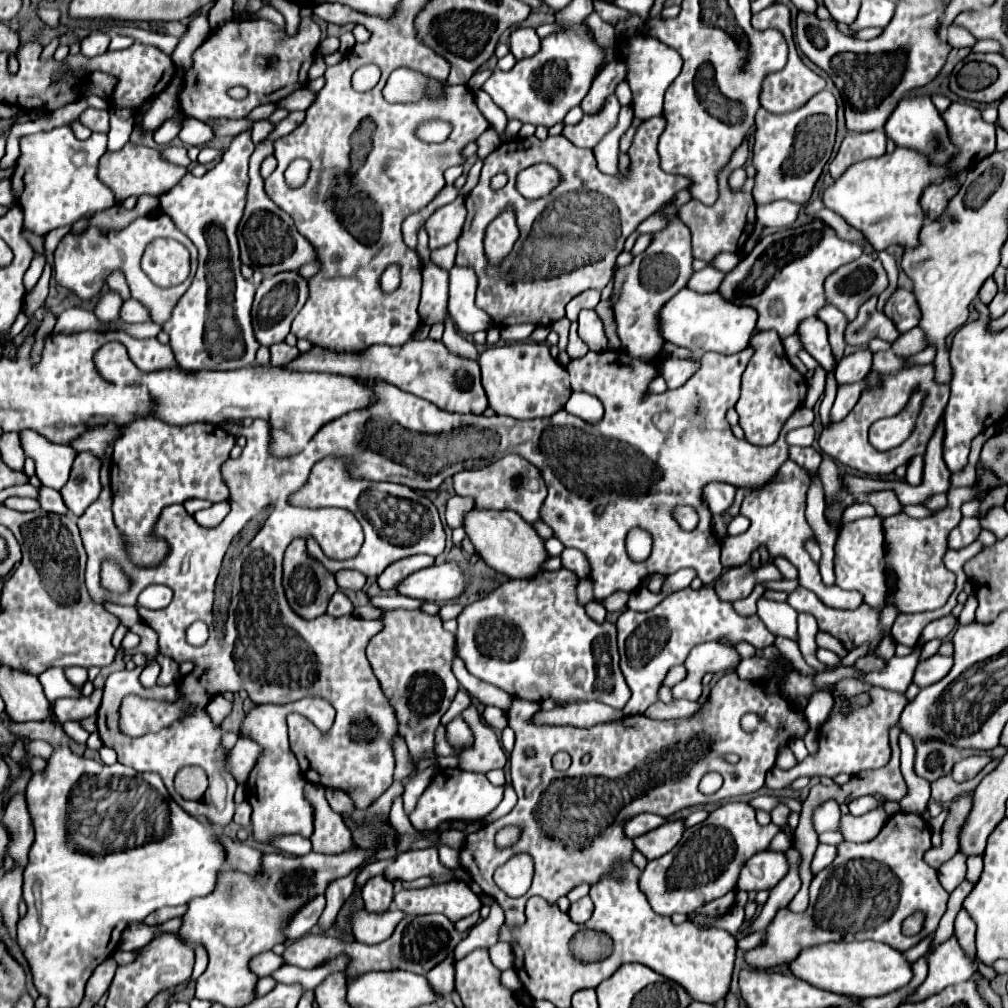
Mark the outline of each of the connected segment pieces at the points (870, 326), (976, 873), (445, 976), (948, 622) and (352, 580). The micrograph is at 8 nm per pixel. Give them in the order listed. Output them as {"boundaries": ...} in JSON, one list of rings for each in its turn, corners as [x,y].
{"boundaries":[[[[877,296],[869,298],[859,308],[857,318],[847,324],[847,330],[845,330],[847,344],[851,344],[851,346],[865,346],[873,338],[883,338],[883,340],[895,342],[901,336],[901,332],[895,328],[895,324],[885,314],[877,312],[875,304],[877,304]]],[[[975,854],[973,858],[967,858],[967,880],[971,882],[977,882],[979,876],[981,876],[981,870],[983,870],[983,856]]],[[[449,954],[443,962],[439,962],[431,972],[427,972],[429,984],[433,984],[435,992],[441,998],[447,998],[455,988],[455,958]]],[[[953,614],[949,616],[943,616],[939,620],[933,620],[931,624],[925,626],[923,634],[921,634],[921,642],[929,642],[933,638],[939,638],[939,640],[945,640],[949,636],[949,632],[955,628],[957,624],[957,618]]],[[[339,570],[335,574],[335,578],[337,578],[337,584],[339,584],[341,590],[345,590],[345,588],[361,590],[365,586],[365,580],[367,580],[365,574],[361,574],[357,570]]]]}

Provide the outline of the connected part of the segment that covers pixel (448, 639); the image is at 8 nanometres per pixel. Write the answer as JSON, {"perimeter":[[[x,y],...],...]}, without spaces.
{"perimeter":[[[387,610],[383,622],[383,632],[373,636],[367,646],[367,658],[391,706],[397,710],[401,736],[409,746],[413,768],[417,768],[423,754],[433,754],[435,730],[459,688],[451,670],[455,636],[443,630],[439,616],[429,616],[421,610]]]}

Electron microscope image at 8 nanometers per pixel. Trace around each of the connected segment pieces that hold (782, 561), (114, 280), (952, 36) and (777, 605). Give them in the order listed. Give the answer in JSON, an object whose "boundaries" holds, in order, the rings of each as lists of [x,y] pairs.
{"boundaries":[[[[777,556],[775,558],[775,566],[781,570],[781,574],[785,576],[785,578],[797,578],[797,570],[795,570],[795,566],[787,560],[787,558],[783,558],[783,556]]],[[[115,272],[115,274],[111,274],[111,290],[113,290],[113,292],[117,292],[117,294],[123,298],[123,302],[131,298],[131,294],[129,294],[129,288],[127,288],[127,284],[125,284],[125,278],[123,278],[123,274],[121,274],[121,272]]],[[[949,26],[947,42],[949,42],[955,50],[959,50],[959,48],[971,48],[971,46],[975,46],[977,38],[975,38],[969,30],[965,30],[965,28],[959,28],[959,26]]],[[[759,598],[757,614],[771,634],[797,642],[797,612],[787,602],[771,602],[767,598]]]]}

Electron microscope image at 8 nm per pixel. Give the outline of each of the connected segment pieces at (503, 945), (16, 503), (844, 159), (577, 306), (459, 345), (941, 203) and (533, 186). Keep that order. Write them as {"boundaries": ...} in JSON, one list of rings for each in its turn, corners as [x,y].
{"boundaries":[[[[497,942],[491,948],[491,962],[499,968],[499,970],[509,970],[513,968],[513,952],[511,946],[507,942]]],[[[7,498],[3,502],[7,508],[13,508],[13,510],[19,510],[19,512],[29,512],[29,510],[39,510],[39,502],[33,500],[33,498]]],[[[881,130],[865,132],[865,134],[847,134],[841,148],[839,148],[839,154],[829,164],[831,178],[837,180],[855,162],[883,156],[885,144],[887,144],[887,136]]],[[[585,290],[581,296],[573,298],[573,300],[569,302],[569,306],[567,306],[567,318],[569,318],[571,322],[575,322],[575,316],[579,316],[581,310],[585,310],[585,308],[595,308],[595,306],[599,304],[599,296],[601,296],[599,290]]],[[[447,318],[445,321],[443,344],[445,344],[453,354],[457,354],[457,356],[461,356],[461,358],[465,358],[465,360],[477,360],[477,356],[479,356],[475,344],[469,342],[469,340],[465,340],[465,338],[457,332],[450,318]]],[[[937,186],[925,188],[925,194],[923,194],[923,198],[921,198],[921,206],[925,206],[923,210],[927,212],[927,216],[929,216],[931,220],[937,218],[937,216],[945,210],[945,206],[947,206],[941,188],[937,188]]],[[[546,163],[530,166],[517,176],[517,190],[525,198],[541,198],[549,194],[557,184],[559,184],[559,172]]]]}

